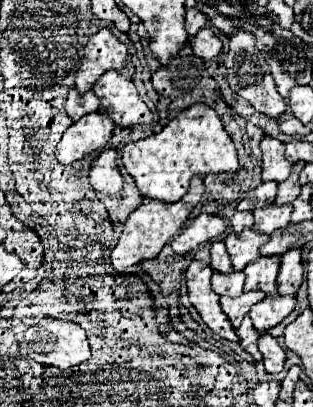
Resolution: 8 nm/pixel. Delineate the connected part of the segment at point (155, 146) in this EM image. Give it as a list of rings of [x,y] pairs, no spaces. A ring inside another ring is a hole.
[[[196,102],[172,118],[162,132],[128,142],[122,150],[122,164],[144,196],[162,202],[178,202],[186,194],[192,176],[206,176],[210,172],[236,172],[238,150],[216,110]]]

